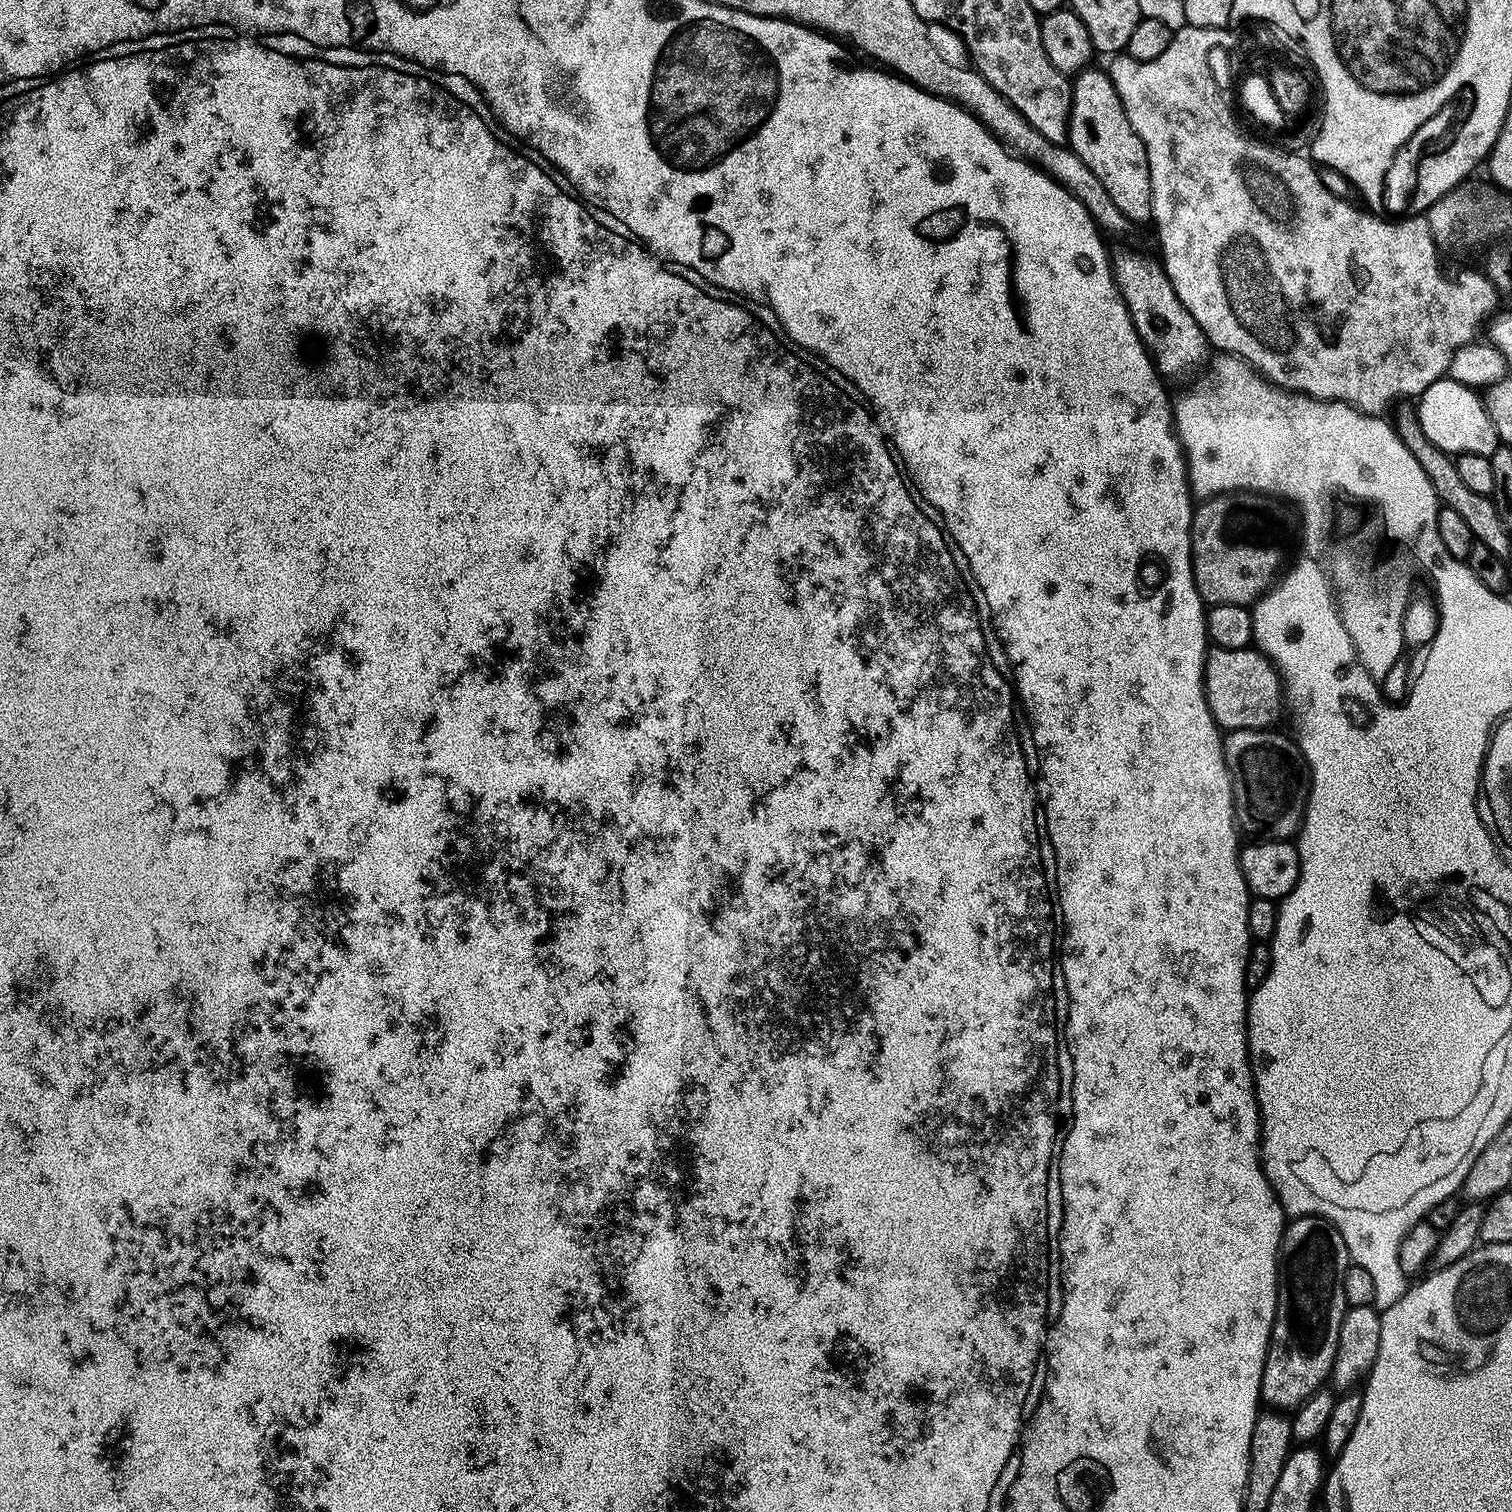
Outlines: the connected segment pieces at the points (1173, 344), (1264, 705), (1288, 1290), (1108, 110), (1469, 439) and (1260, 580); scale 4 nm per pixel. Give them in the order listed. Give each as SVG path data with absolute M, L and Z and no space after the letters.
M1134 250L1113 251L1110 259L1112 277L1118 286L1120 297L1126 302L1136 333L1148 348L1161 377L1166 380L1186 378L1204 362L1206 364L1208 352L1210 353L1208 339L1193 315L1182 306L1163 265L1159 261L1145 259Z
M1249 646L1242 650L1209 647L1204 659L1204 693L1217 728L1225 733L1234 730L1271 729L1275 725L1272 723L1279 718L1280 711L1283 713L1286 708L1280 672L1276 669L1276 665L1255 646Z
M1297 1216L1287 1221L1284 1236L1280 1240L1280 1259L1278 1261L1278 1279L1276 1282L1276 1317L1272 1323L1272 1337L1268 1343L1268 1353L1264 1359L1264 1373L1260 1383L1260 1399L1272 1410L1295 1410L1310 1394L1325 1387L1326 1381L1331 1377L1334 1366L1334 1354L1338 1350L1338 1330L1342 1326L1342 1318L1346 1311L1344 1304L1344 1275L1350 1269L1350 1257L1346 1250L1346 1242L1342 1235L1329 1220L1323 1220L1320 1216Z
M1089 66L1076 73L1071 81L1072 109L1066 121L1066 144L1072 149L1102 183L1114 206L1133 224L1149 223L1152 217L1152 191L1150 190L1150 166L1146 146L1142 138L1130 126L1126 110L1118 98L1111 75L1097 66Z
M1451 378L1435 380L1425 392L1418 397L1418 411L1422 430L1426 430L1426 438L1434 442L1443 452L1449 454L1482 454L1491 456L1498 447L1494 422L1488 413L1481 393L1477 389Z
M1245 490L1221 492L1195 505L1192 514L1192 573L1205 605L1251 606L1272 587L1278 573L1285 567L1284 516L1275 503L1279 504L1267 495Z

